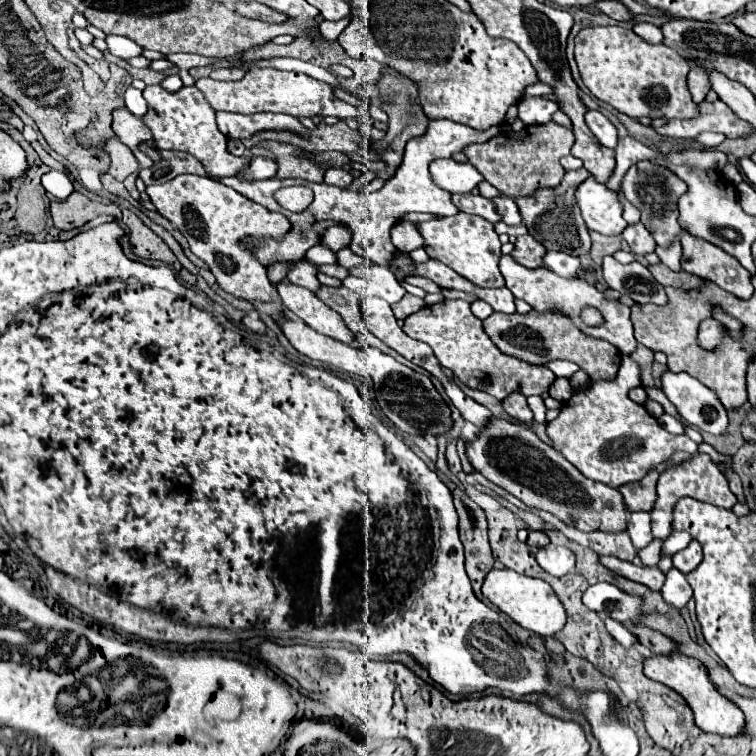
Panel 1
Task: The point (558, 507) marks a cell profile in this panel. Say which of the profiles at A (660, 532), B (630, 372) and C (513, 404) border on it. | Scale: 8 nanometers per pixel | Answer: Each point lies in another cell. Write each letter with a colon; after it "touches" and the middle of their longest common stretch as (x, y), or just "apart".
A: apart
B: touches (579, 470)
C: touches (518, 421)

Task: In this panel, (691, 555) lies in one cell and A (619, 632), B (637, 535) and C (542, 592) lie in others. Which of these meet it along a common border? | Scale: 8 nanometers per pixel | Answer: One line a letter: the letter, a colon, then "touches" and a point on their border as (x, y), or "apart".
A: apart
B: apart
C: apart

